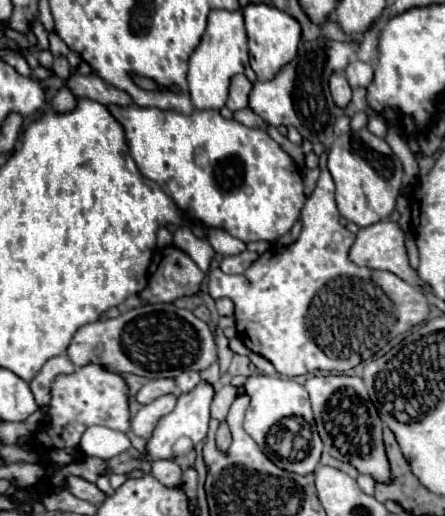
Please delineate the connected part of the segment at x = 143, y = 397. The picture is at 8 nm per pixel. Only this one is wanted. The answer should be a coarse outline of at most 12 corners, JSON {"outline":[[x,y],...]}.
{"outline":[[155,379],[141,387],[137,401],[147,405],[175,393],[175,379]]}

